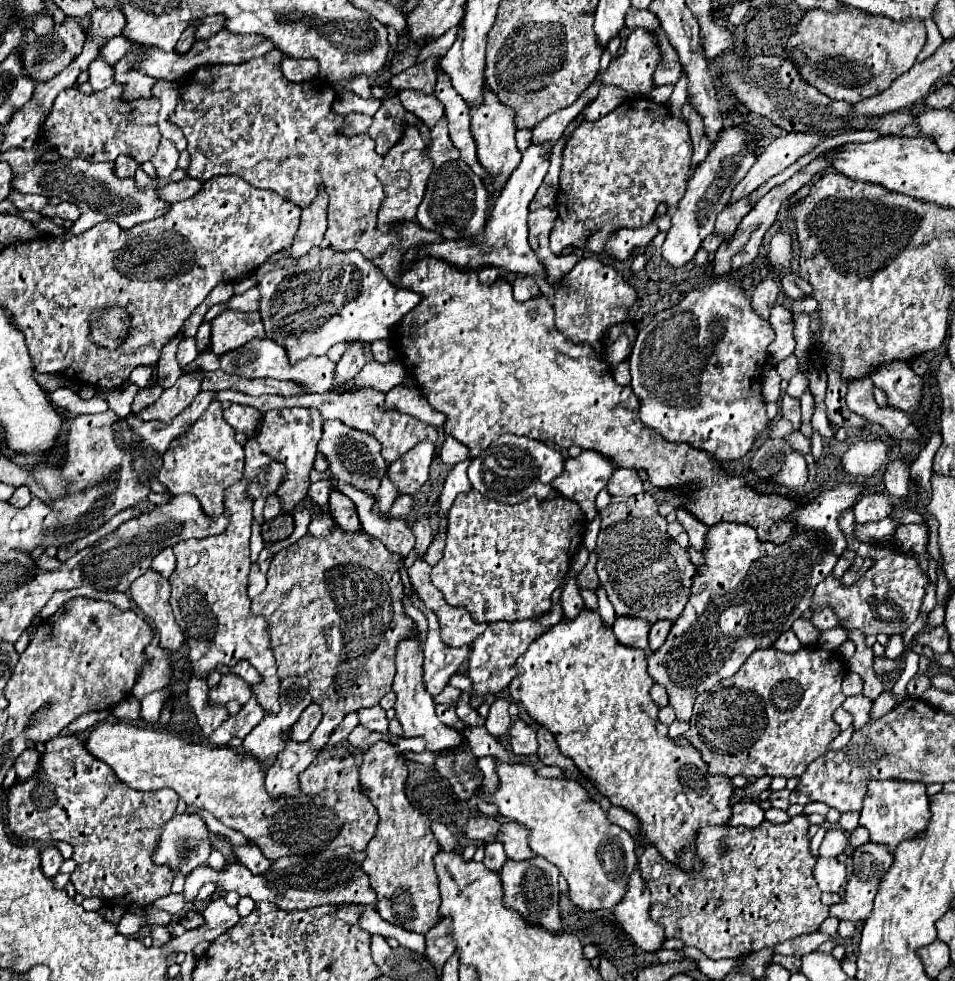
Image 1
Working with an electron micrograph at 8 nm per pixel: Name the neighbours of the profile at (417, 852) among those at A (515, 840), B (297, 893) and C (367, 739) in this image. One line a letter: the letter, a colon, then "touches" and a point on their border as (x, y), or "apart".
A: apart
B: touches (369, 880)
C: touches (377, 742)

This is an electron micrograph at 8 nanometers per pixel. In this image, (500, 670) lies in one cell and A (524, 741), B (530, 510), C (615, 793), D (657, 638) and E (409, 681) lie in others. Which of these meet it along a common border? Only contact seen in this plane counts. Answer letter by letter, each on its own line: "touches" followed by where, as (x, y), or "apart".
A: apart
B: touches (509, 620)
C: touches (527, 648)
D: apart
E: apart

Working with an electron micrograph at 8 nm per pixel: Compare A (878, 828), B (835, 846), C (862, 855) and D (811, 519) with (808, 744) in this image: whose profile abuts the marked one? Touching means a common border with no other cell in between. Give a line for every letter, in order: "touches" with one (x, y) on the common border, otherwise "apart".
A: apart
B: apart
C: apart
D: touches (744, 662)

